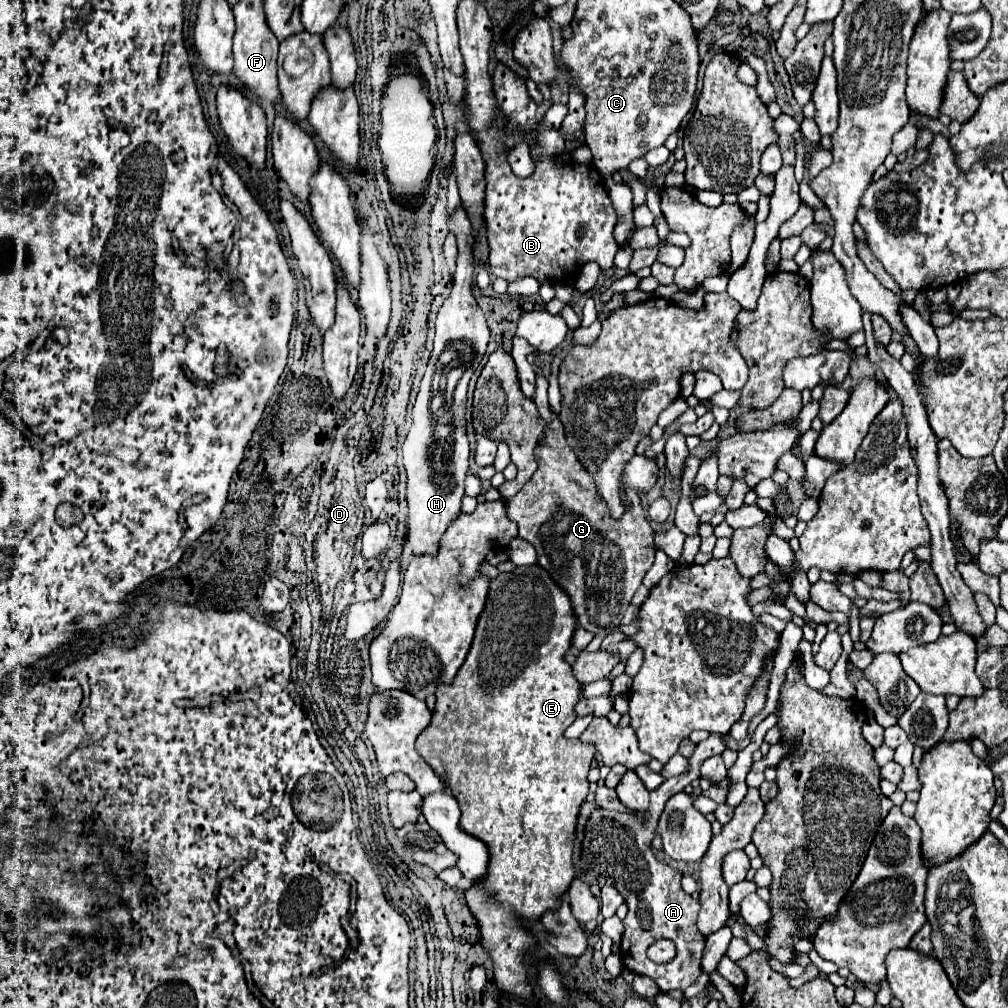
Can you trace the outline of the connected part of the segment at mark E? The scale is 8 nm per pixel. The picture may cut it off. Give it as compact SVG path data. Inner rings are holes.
M515 567L491 579L485 609L477 621L469 655L449 685L437 687L437 705L427 729L417 737L417 753L441 775L461 805L461 827L489 845L491 861L487 877L467 891L467 905L481 927L481 943L489 947L495 965L495 983L501 991L531 997L523 953L533 949L535 937L517 917L537 921L547 909L555 909L557 897L573 881L573 839L579 805L589 791L587 771L595 745L581 739L565 739L565 729L577 719L575 705L583 685L573 677L565 655L571 649L577 617L569 595L545 573L545 569Z

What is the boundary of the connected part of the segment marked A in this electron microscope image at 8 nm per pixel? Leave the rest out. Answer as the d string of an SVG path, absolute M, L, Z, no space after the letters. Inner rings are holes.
M713 733L705 741L701 741L695 749L695 753L689 759L689 767L683 775L667 779L657 789L651 791L651 805L647 811L639 813L619 813L611 809L597 807L587 825L585 825L585 839L581 845L581 861L579 869L585 875L587 883L613 885L629 905L629 917L623 919L625 933L621 939L621 961L623 965L639 975L651 977L661 991L673 991L673 989L687 989L695 977L701 971L701 951L705 937L699 933L696 921L699 913L699 901L695 901L691 895L687 895L681 889L681 873L677 869L671 869L669 865L663 865L651 847L651 839L657 829L659 815L663 813L665 803L669 797L681 793L687 785L691 785L695 779L699 779L699 769L705 759L713 755L721 755L725 745L723 733ZM657 939L671 939L677 947L677 955L673 961L665 965L657 965L647 959L647 947L655 943Z

